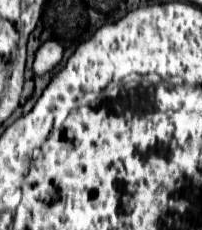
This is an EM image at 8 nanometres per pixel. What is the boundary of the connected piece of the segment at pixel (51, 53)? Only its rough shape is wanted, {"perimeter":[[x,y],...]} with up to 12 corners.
{"perimeter":[[57,41],[39,47],[33,63],[35,77],[55,71],[63,47]]}

